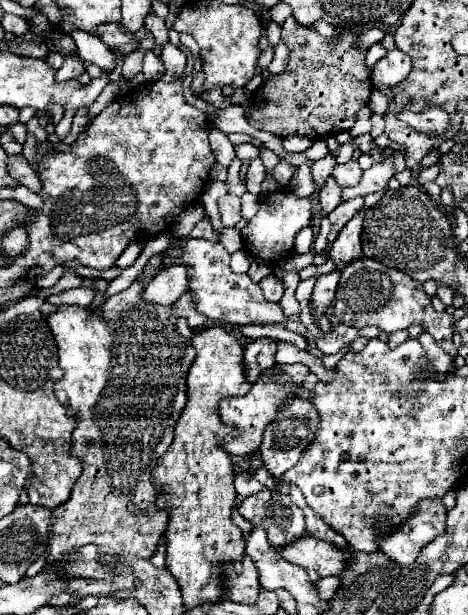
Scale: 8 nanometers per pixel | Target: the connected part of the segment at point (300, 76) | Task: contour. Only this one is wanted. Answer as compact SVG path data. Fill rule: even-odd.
M290 16L282 24L282 40L290 52L284 74L270 76L258 90L250 106L250 124L256 130L272 132L280 138L306 136L312 140L350 130L356 112L366 106L372 82L366 66L366 52L356 46L356 32L340 32L336 38L324 38L318 32L296 24Z

